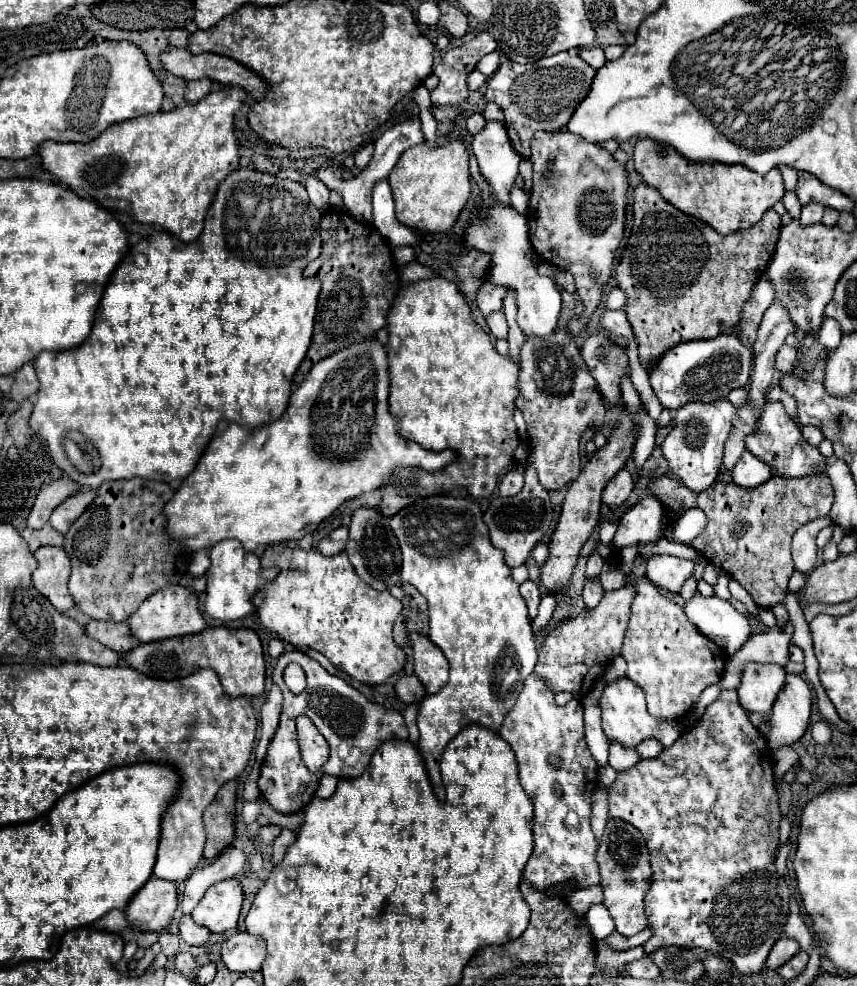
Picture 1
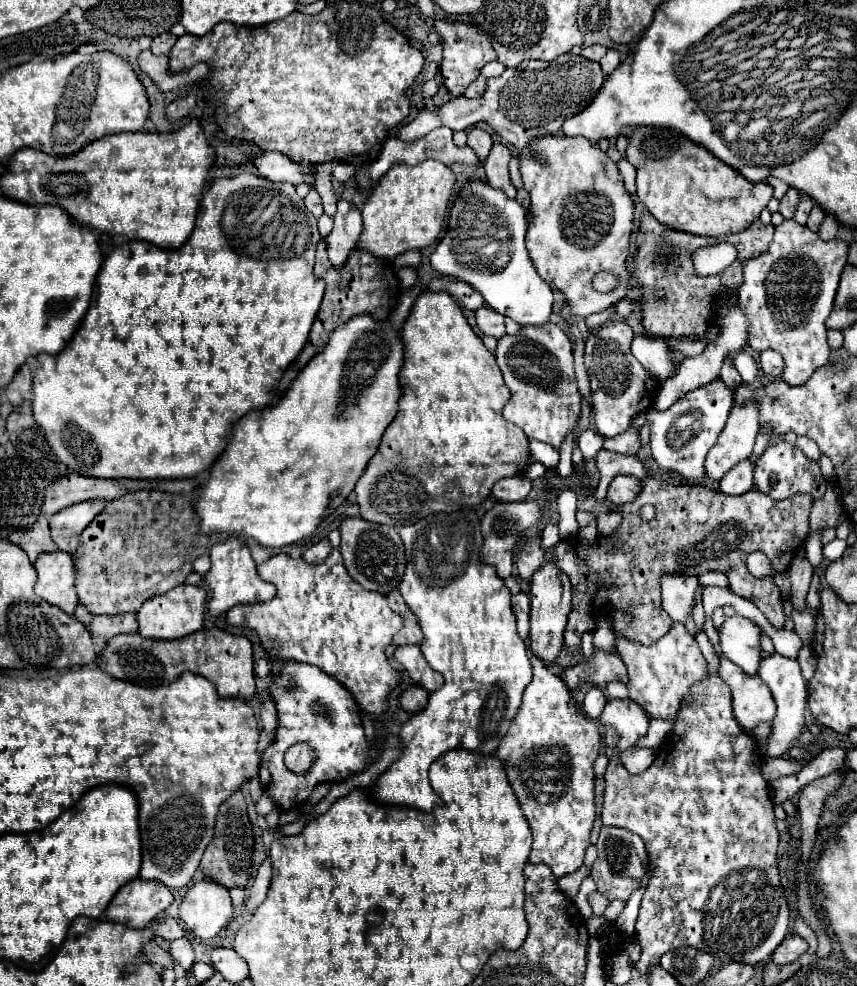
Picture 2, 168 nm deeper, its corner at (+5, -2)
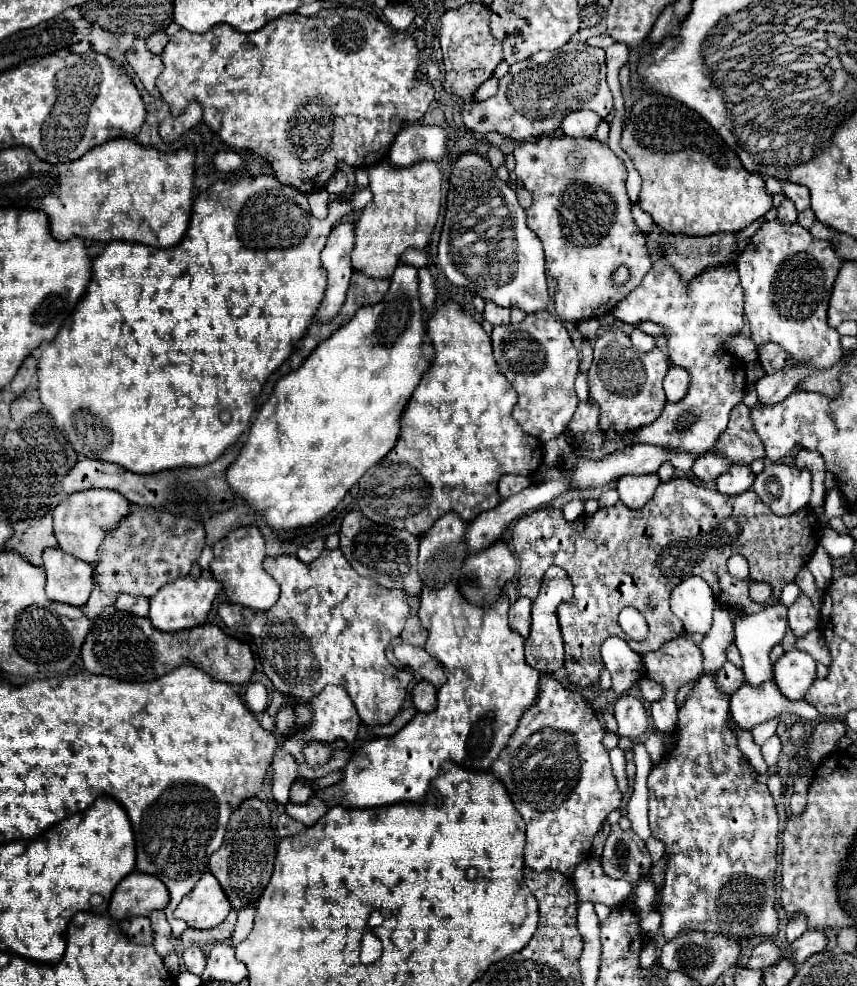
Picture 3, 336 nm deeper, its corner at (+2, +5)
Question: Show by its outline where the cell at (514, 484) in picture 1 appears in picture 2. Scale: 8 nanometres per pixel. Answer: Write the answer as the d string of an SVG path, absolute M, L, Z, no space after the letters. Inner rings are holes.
M518 474L514 478L510 476L510 478L498 480L492 488L492 494L500 502L520 502L528 496L530 490L532 490L532 482L526 476Z

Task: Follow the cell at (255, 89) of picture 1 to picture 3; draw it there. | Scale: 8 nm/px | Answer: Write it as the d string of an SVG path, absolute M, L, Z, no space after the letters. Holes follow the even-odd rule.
M135 39L133 45L129 47L129 51L125 53L125 59L133 67L135 75L141 79L143 87L147 91L153 91L155 89L155 79L163 71L161 57L153 55L151 51L147 51L143 39Z

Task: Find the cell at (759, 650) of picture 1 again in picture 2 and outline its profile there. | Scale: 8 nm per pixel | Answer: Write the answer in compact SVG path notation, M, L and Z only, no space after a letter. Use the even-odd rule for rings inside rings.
M774 652L770 656L764 656L760 660L760 668L758 668L758 676L770 686L774 700L776 700L776 716L772 720L772 730L768 736L768 746L766 746L766 756L770 758L778 758L782 756L790 744L802 734L804 728L804 712L806 712L806 696L808 696L808 684L800 674L800 666L796 660L784 658L782 654Z

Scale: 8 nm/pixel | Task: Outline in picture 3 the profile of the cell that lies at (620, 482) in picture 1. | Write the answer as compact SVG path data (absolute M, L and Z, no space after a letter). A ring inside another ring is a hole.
M625 475L617 481L617 491L621 501L629 509L641 509L647 501L653 499L653 493L659 485L657 475Z

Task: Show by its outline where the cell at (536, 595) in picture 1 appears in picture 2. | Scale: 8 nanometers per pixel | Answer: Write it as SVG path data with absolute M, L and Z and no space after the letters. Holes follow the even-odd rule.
M518 592L512 596L512 610L518 620L518 634L526 640L530 632L530 596L526 592Z

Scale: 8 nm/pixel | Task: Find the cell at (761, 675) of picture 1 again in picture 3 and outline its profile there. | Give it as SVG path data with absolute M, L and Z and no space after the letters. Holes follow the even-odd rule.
M767 681L759 687L751 687L745 683L731 695L731 719L743 729L751 729L757 723L779 717L785 711L805 721L813 721L819 717L817 709L805 699L789 701L785 695L781 695L775 681Z

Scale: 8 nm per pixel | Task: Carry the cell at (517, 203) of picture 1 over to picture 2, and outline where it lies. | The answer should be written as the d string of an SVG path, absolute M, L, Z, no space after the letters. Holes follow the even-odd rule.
M494 142L492 150L488 154L488 160L484 162L486 168L486 178L488 184L496 190L504 190L508 194L508 198L516 198L516 188L510 184L510 176L508 176L508 164L510 164L510 150L506 144L502 142Z

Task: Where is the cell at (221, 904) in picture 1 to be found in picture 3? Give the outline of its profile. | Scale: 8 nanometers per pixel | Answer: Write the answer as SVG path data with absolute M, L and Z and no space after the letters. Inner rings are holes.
M205 873L197 887L179 903L175 917L183 919L193 929L211 929L225 921L231 905L211 873Z

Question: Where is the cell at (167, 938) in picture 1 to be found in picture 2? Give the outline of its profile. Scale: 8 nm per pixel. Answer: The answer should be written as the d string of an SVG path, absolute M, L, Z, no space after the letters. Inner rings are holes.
M186 938L174 940L170 944L170 954L172 954L174 962L178 962L184 970L192 968L192 964L194 964L194 950L190 946L190 940L186 940Z

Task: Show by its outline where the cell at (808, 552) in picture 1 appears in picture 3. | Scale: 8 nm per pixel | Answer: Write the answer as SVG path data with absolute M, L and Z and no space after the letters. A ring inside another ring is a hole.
M799 595L797 603L789 607L789 629L795 637L805 637L809 631L817 629L819 625L819 611L811 605L809 597Z

